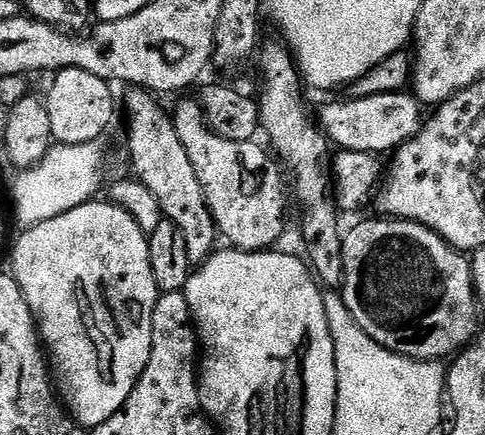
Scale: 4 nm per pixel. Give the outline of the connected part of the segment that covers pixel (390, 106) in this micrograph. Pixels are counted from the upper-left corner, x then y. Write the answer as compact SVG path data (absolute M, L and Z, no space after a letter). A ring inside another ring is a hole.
M406 91L393 94L373 94L373 98L335 100L318 109L317 119L323 133L336 149L344 152L394 153L407 140L423 129L425 108L414 95Z

